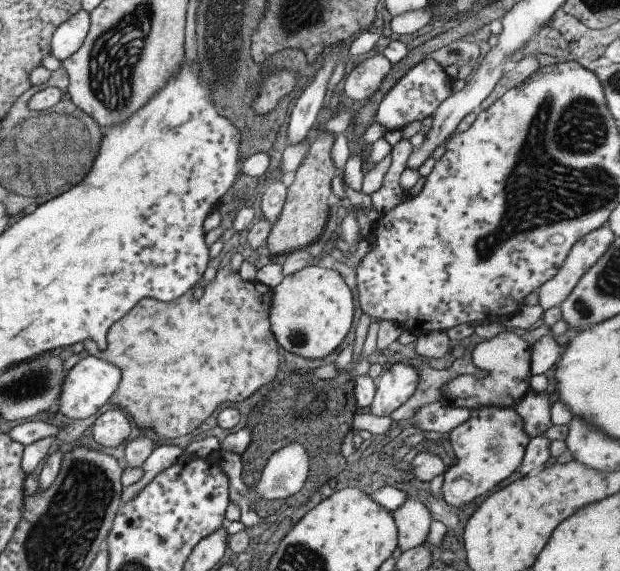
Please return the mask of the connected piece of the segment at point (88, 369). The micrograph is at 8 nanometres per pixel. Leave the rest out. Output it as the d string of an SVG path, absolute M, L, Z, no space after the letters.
M87 355L67 372L54 411L65 421L93 416L111 398L121 378L120 368L97 357Z

